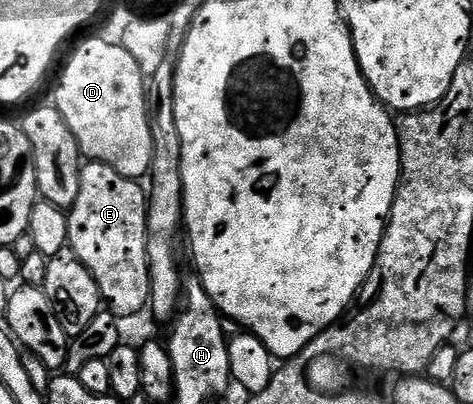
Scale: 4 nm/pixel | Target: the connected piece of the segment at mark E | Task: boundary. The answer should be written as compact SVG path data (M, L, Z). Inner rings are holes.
M88 161L81 172L81 188L77 200L67 211L69 236L67 244L72 254L89 268L93 280L97 280L99 294L110 313L126 320L148 309L151 300L151 277L147 259L147 192L136 179L121 176L109 164Z

